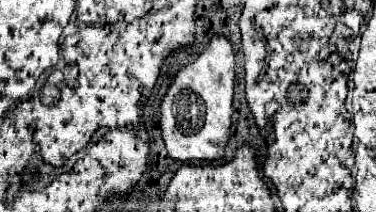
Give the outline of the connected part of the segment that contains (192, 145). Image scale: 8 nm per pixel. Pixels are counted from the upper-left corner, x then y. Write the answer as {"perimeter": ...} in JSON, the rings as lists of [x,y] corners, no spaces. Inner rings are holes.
{"perimeter":[[[213,38],[209,40],[205,52],[193,62],[187,64],[175,78],[175,82],[171,84],[169,92],[163,98],[161,104],[161,132],[163,132],[163,140],[167,146],[167,152],[173,160],[177,162],[203,162],[203,160],[221,160],[225,154],[225,146],[229,142],[231,136],[231,100],[233,100],[233,84],[235,84],[235,54],[233,54],[233,46],[227,38]]]}

